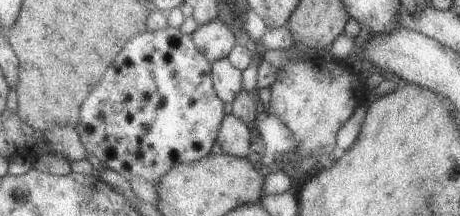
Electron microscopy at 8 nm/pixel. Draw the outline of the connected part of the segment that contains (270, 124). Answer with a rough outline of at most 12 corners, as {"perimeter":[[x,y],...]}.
{"perimeter":[[262,111],[256,131],[265,145],[264,160],[296,153],[291,131]]}

